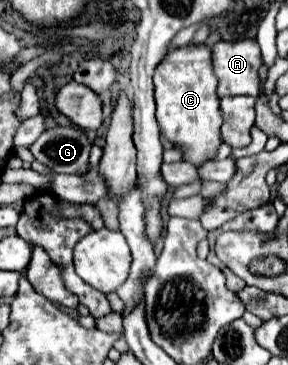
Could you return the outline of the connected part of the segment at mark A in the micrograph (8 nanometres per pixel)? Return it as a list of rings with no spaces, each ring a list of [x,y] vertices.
[[[252,39],[216,43],[212,47],[214,73],[218,77],[218,97],[258,95],[258,43]]]

